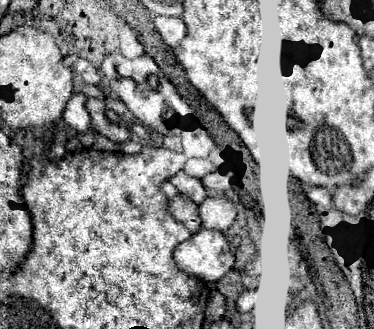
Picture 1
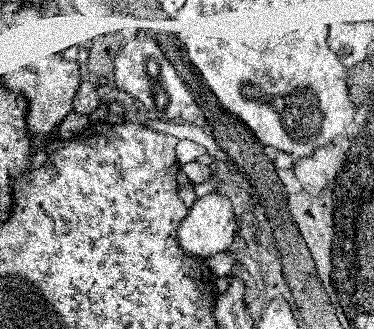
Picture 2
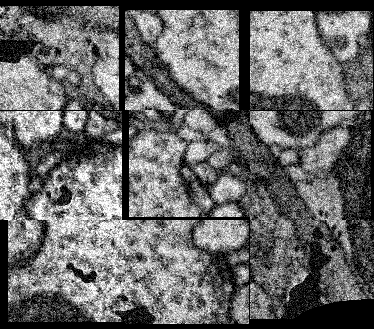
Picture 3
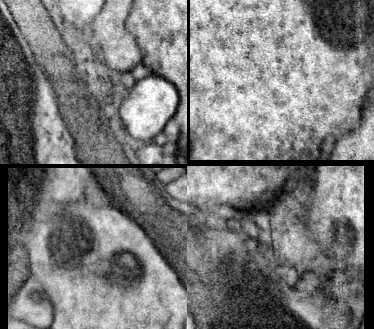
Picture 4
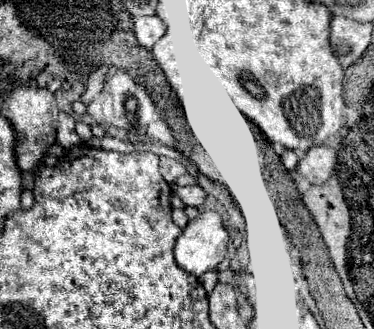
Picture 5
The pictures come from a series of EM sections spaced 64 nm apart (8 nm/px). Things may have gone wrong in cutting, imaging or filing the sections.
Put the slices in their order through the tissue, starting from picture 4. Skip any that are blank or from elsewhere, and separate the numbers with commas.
4, 5, 2, 3, 1

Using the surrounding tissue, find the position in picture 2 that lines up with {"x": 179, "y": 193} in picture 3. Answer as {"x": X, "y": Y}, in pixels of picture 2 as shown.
{"x": 166, "y": 190}

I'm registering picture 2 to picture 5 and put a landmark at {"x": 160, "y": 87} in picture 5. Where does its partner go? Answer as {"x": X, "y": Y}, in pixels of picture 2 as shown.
{"x": 186, "y": 66}

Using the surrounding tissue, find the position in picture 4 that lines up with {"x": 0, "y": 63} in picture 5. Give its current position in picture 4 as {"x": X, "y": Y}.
{"x": 334, "y": 294}

